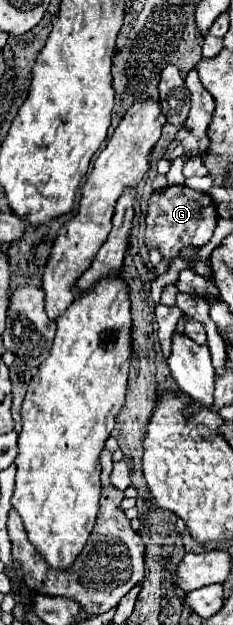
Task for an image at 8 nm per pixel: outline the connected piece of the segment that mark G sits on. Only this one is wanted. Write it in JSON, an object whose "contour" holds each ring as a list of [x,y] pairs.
{"contour":[[[169,186],[151,196],[145,222],[147,222],[145,230],[147,246],[157,246],[165,258],[175,258],[179,256],[181,248],[203,246],[211,240],[213,230],[217,226],[217,214],[207,194],[187,186]]]}

